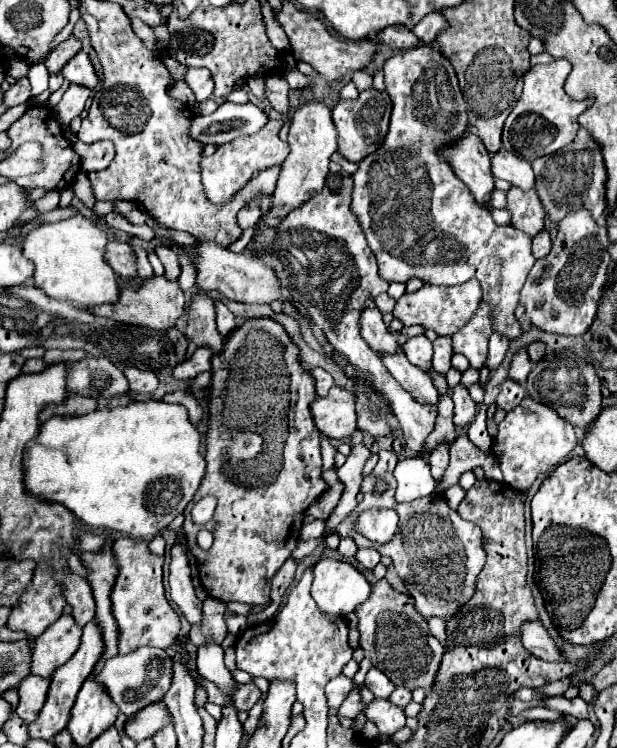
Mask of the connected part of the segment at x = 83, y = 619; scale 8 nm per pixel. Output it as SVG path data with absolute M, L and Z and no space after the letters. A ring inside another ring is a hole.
M60 574L60 582L64 586L66 602L74 610L72 616L74 616L76 624L86 626L96 614L96 604L94 604L90 584L84 578L76 576L76 574Z

